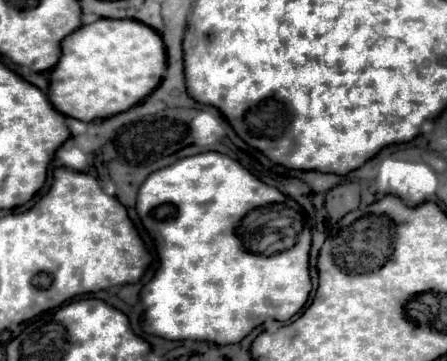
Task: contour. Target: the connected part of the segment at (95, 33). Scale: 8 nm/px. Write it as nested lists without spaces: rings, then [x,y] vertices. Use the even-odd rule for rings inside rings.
[[[100,18],[68,34],[60,44],[60,58],[50,70],[48,98],[52,106],[70,118],[92,122],[114,116],[144,100],[166,70],[162,38],[136,20]]]

